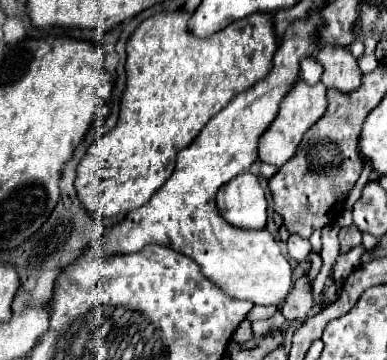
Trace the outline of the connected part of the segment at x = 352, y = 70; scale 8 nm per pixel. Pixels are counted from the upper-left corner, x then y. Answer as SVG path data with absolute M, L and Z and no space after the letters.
M325 46L317 52L317 62L323 66L321 82L327 88L339 90L343 94L355 92L361 84L363 72L359 70L357 60L351 56L349 48L331 48Z

